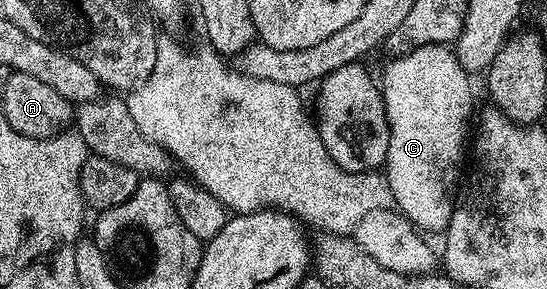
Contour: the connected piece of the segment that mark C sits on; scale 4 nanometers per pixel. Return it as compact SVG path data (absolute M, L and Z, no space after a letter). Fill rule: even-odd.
M431 43L430 45L422 45L421 47L415 47L413 51L408 51L404 55L397 55L395 57L389 58L389 63L384 67L384 83L382 79L382 90L384 93L384 108L386 109L386 118L388 119L388 128L390 129L390 145L388 146L388 161L386 164L386 178L388 184L390 185L390 189L392 190L392 201L395 207L395 210L399 211L400 214L405 215L405 217L412 222L412 226L419 229L421 232L429 233L428 231L437 231L437 233L443 233L448 229L448 222L450 221L450 217L452 216L452 209L454 206L454 200L458 195L458 187L456 191L456 182L461 182L462 179L462 171L460 175L460 162L465 162L466 159L466 143L464 147L464 138L468 135L468 118L472 115L472 83L470 80L469 72L464 71L462 69L462 65L456 60L455 50L451 46L445 45L443 43Z

